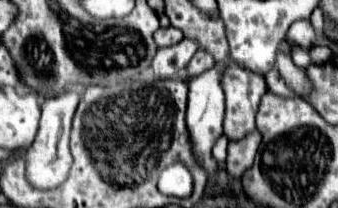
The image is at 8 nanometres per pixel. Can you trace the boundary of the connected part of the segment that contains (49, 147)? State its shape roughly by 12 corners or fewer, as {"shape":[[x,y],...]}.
{"shape":[[79,94],[43,102],[37,138],[25,152],[33,188],[67,180],[69,132]]}

